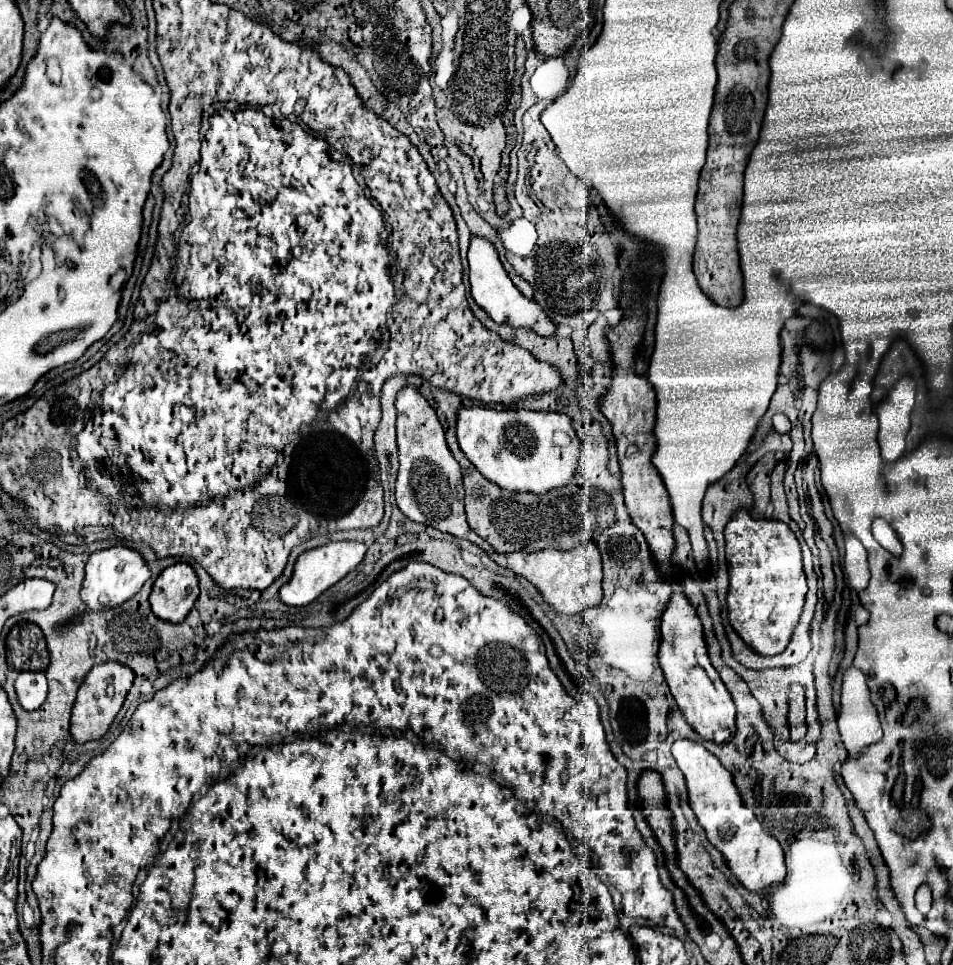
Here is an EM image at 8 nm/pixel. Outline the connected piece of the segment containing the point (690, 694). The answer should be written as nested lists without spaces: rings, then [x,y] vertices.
[[[674,577],[672,581],[674,595],[670,599],[668,609],[662,615],[662,645],[660,645],[660,667],[664,671],[664,677],[668,681],[668,687],[686,717],[686,721],[692,725],[692,729],[702,735],[704,739],[712,739],[712,735],[718,729],[730,729],[730,737],[736,733],[736,705],[732,701],[732,695],[728,693],[724,681],[720,679],[718,671],[708,659],[702,623],[694,611],[694,607],[688,603],[680,581]]]

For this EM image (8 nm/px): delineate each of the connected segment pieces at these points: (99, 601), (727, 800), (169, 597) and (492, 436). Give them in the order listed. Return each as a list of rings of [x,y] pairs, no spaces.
[[[116,545],[110,549],[100,549],[94,551],[86,563],[86,577],[84,577],[84,585],[82,585],[82,599],[90,609],[106,609],[106,607],[118,607],[124,601],[128,601],[134,593],[138,593],[142,589],[142,585],[150,579],[150,567],[144,561],[144,557],[132,549],[132,547],[124,547],[124,545]]]
[[[678,739],[672,745],[672,755],[686,777],[688,801],[696,813],[698,823],[704,827],[708,841],[722,853],[728,869],[752,893],[768,893],[786,877],[784,851],[780,843],[768,835],[754,811],[748,809],[734,785],[732,773],[710,753],[704,745],[692,739]]]
[[[188,563],[166,567],[150,593],[152,613],[170,623],[182,623],[198,599],[198,577]]]
[[[460,407],[456,437],[470,463],[488,481],[510,491],[546,493],[568,485],[578,469],[580,441],[570,417],[564,413]]]

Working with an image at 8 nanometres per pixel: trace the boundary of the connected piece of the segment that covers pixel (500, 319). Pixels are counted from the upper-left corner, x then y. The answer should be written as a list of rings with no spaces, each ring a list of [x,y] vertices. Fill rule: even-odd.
[[[478,235],[472,237],[470,249],[468,249],[468,269],[470,269],[468,277],[470,277],[470,293],[472,293],[472,299],[496,323],[506,323],[510,327],[528,327],[528,329],[534,329],[540,335],[554,335],[556,333],[556,325],[546,315],[546,311],[542,311],[542,307],[536,301],[526,299],[516,289],[516,285],[512,283],[512,279],[508,277],[506,269],[502,267],[500,259],[498,259],[498,251],[492,247],[492,243],[488,239],[482,239]]]

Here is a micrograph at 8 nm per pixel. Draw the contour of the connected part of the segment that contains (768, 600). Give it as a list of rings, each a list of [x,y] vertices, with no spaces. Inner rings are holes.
[[[746,509],[734,513],[724,529],[730,585],[728,621],[740,639],[760,655],[778,655],[790,643],[806,597],[802,551],[790,527],[776,519],[754,519]]]

